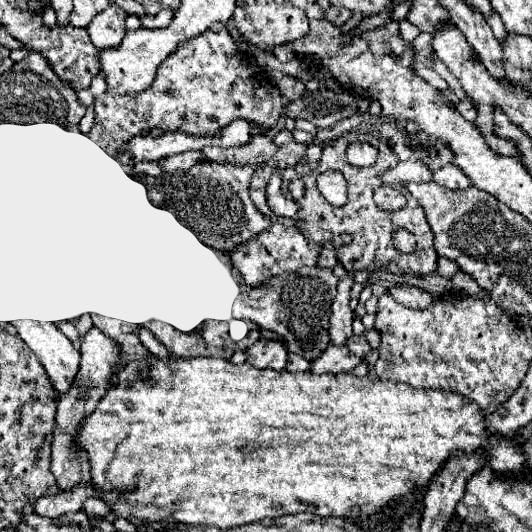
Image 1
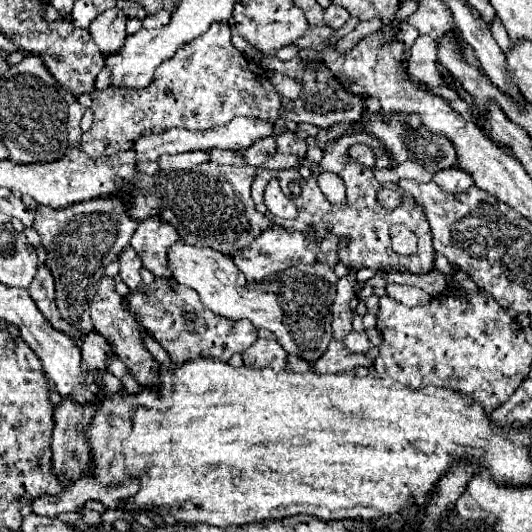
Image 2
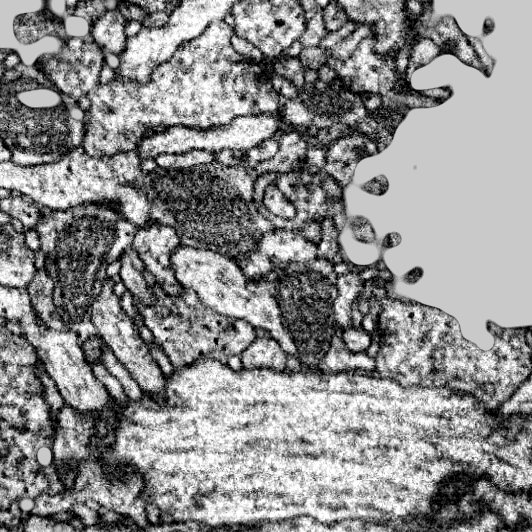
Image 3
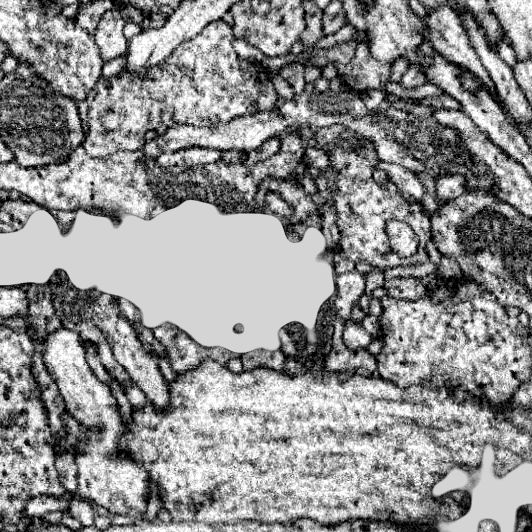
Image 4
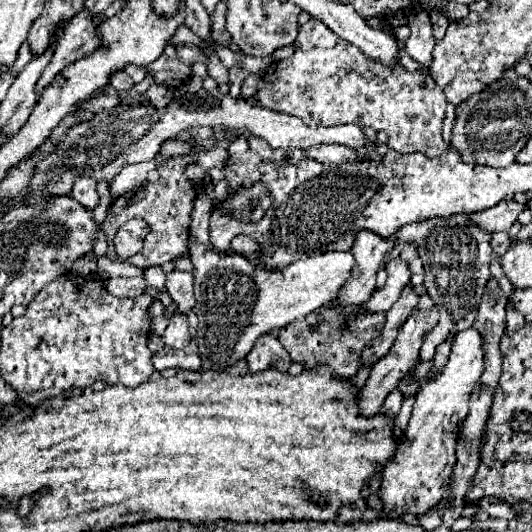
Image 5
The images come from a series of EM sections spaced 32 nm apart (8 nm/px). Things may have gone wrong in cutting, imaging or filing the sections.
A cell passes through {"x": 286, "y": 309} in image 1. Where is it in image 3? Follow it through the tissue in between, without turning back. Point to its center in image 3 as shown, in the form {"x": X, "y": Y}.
{"x": 295, "y": 305}

